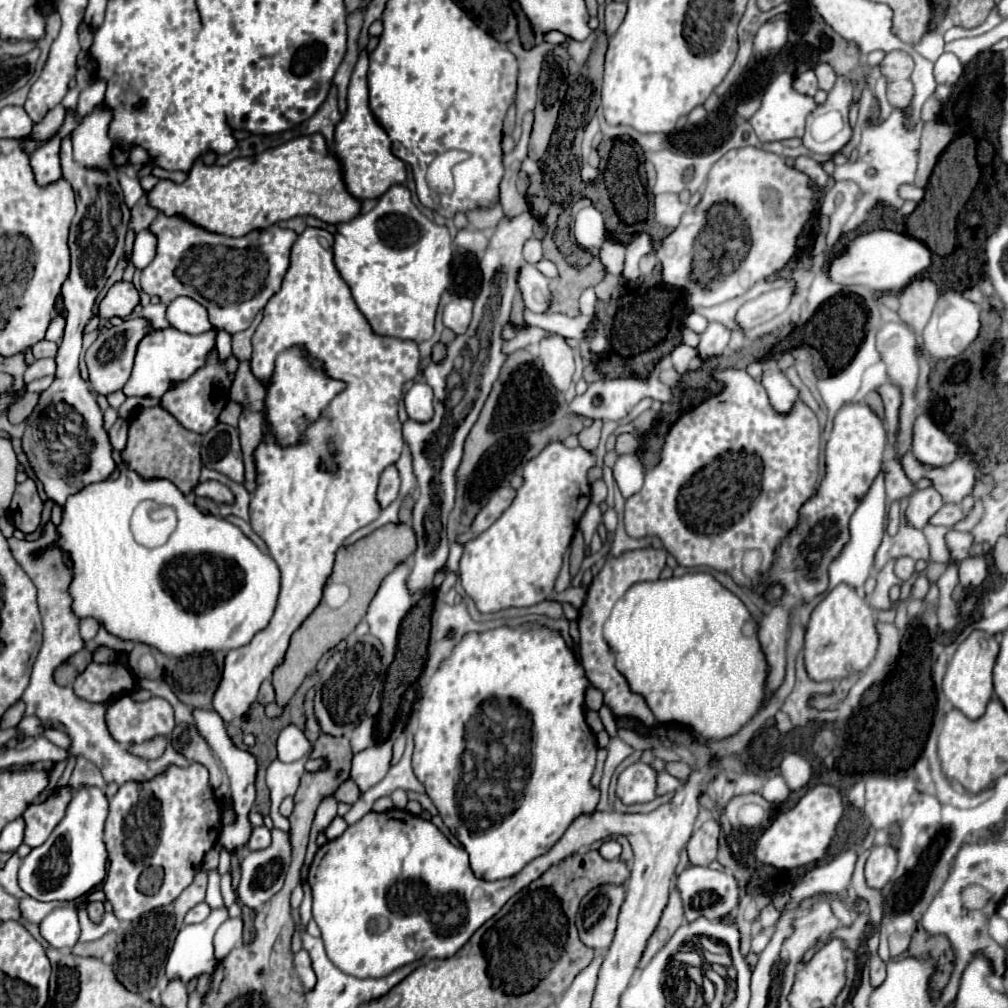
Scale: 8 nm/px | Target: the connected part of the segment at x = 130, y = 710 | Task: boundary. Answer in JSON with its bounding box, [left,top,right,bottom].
[107,695,173,743]

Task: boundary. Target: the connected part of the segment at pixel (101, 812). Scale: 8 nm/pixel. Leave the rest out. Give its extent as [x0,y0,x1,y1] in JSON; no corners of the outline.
[19,787,109,901]

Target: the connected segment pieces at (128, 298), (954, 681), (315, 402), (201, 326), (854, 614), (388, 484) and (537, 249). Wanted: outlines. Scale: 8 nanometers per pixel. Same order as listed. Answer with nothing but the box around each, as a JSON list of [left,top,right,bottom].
[[99,281,139,319],[943,631,999,719],[265,347,345,447],[167,297,213,335],[805,585,877,681],[377,465,399,509],[523,239,543,263]]

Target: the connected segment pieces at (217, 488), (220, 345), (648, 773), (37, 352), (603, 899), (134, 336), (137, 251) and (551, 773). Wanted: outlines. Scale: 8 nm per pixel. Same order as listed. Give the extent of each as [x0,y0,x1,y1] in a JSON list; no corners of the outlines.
[[193,481,235,503],[216,329,232,361],[617,761,657,805],[32,339,58,359],[579,885,625,951],[85,319,151,395],[131,229,157,269],[413,623,599,881]]

